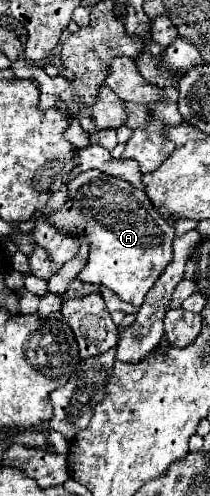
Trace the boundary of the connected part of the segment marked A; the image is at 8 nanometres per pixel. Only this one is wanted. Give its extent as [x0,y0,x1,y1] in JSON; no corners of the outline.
[49,170,175,306]

